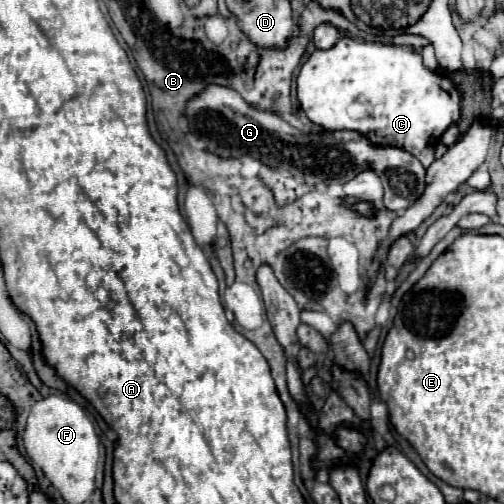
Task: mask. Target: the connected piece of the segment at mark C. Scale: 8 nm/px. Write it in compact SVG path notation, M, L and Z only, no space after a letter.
M341 37L331 49L317 49L309 55L297 75L297 99L309 121L321 129L355 129L373 145L407 149L423 167L435 161L435 145L461 115L457 85L427 69L419 51L353 37Z

